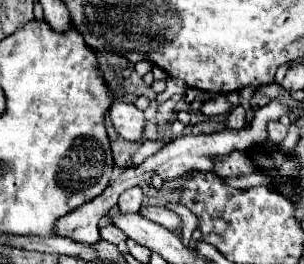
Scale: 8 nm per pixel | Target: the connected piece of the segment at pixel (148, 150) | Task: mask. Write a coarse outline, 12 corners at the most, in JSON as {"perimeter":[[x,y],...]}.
{"perimeter":[[162,131],[158,140],[146,140],[132,157],[132,166],[140,165],[165,145]]}

